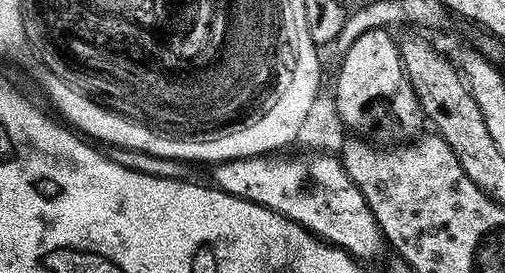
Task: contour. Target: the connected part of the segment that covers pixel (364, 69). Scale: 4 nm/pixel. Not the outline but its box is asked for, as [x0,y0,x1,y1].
[335,27,423,141]

